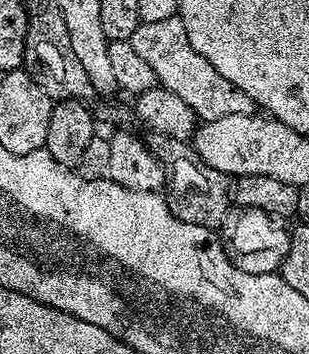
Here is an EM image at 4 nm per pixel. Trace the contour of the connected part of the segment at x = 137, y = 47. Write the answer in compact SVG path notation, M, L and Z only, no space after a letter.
M176 16L169 20L153 20L152 22L140 22L137 32L133 32L130 38L133 52L145 60L153 68L158 85L164 86L169 92L177 92L189 108L193 108L196 119L200 123L221 120L221 116L241 116L242 114L256 113L255 101L241 92L201 52L191 47L187 39L187 29L182 18Z

